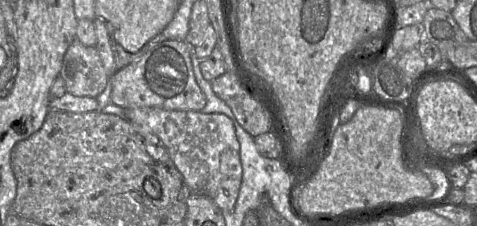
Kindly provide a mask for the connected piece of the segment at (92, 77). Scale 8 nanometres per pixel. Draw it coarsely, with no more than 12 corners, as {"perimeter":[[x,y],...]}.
{"perimeter":[[75,39],[59,75],[74,96],[96,98],[110,78],[95,46]]}

